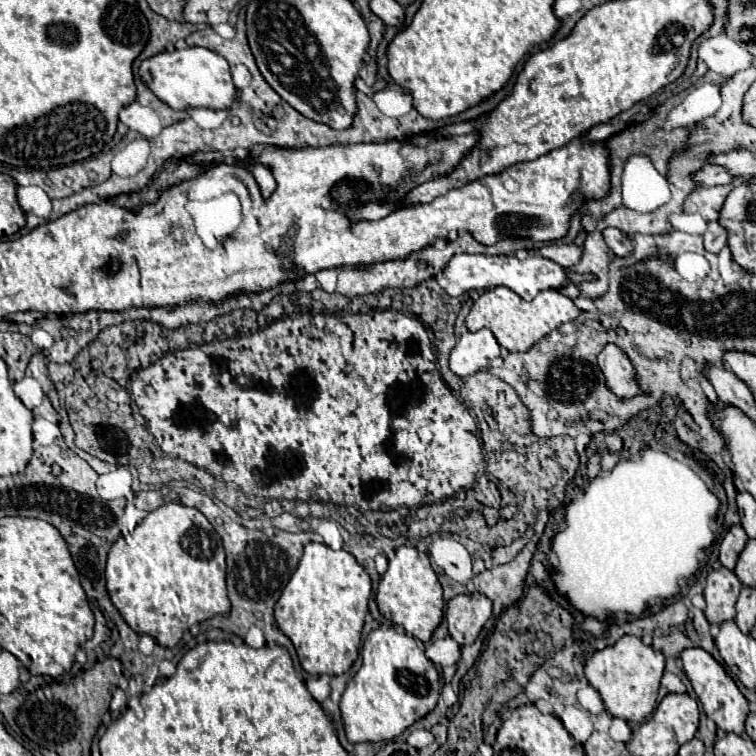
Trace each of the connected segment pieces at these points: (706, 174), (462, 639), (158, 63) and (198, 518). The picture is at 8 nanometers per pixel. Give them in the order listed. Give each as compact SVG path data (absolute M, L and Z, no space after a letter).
M705 165L705 167L697 169L695 173L691 173L691 179L697 185L725 185L725 183L733 181L733 175L729 175L719 165Z
M461 593L449 599L445 619L449 633L459 645L469 645L491 617L491 599L479 593Z
M185 47L185 49L165 49L139 65L139 75L145 85L169 107L207 107L207 109L229 109L235 103L235 85L231 81L227 61L211 49L205 47Z
M165 503L147 513L132 537L133 543L121 537L111 545L105 589L135 633L151 635L163 647L175 647L195 623L215 615L229 615L223 543L201 511L179 503Z

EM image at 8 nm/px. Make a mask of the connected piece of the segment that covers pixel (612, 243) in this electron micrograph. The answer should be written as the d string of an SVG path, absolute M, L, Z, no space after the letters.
M613 227L603 229L603 239L605 239L605 243L609 245L609 249L615 255L621 255L623 257L623 255L629 255L631 249L633 249L631 239L625 233L621 233L619 229L613 229Z

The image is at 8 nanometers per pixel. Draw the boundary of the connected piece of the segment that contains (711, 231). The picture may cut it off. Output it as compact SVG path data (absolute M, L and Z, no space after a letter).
M711 221L707 225L703 237L705 237L705 249L711 253L719 253L727 245L727 229L721 227L717 221Z

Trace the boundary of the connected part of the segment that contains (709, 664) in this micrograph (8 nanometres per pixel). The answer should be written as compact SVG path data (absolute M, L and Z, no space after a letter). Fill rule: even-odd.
M701 647L683 649L681 661L683 661L683 671L689 677L699 701L703 703L707 717L713 719L719 729L741 735L745 731L745 717L749 713L749 705L747 705L747 699L743 697L743 693L739 691L739 687L735 685L735 681L723 669L723 665L719 661L715 661L713 655L703 651Z

